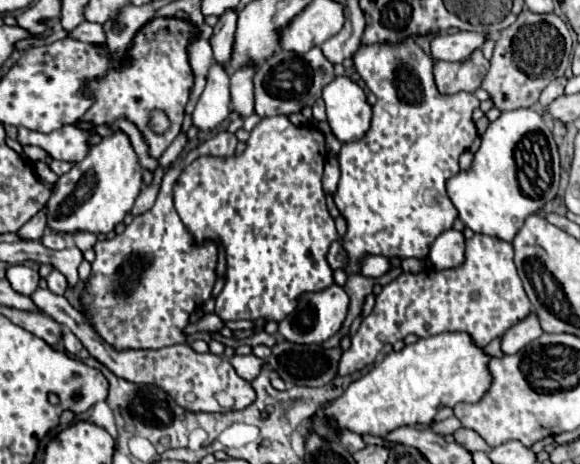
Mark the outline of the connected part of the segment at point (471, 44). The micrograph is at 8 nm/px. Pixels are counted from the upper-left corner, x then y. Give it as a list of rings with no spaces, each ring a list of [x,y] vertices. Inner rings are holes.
[[[457,32],[457,34],[437,34],[431,40],[433,60],[465,60],[473,50],[481,48],[485,42],[483,34],[477,32]]]

